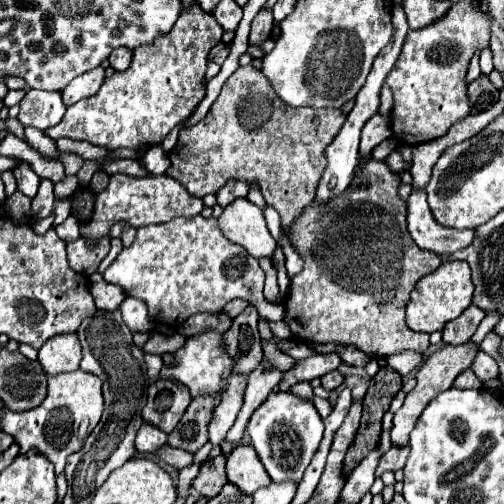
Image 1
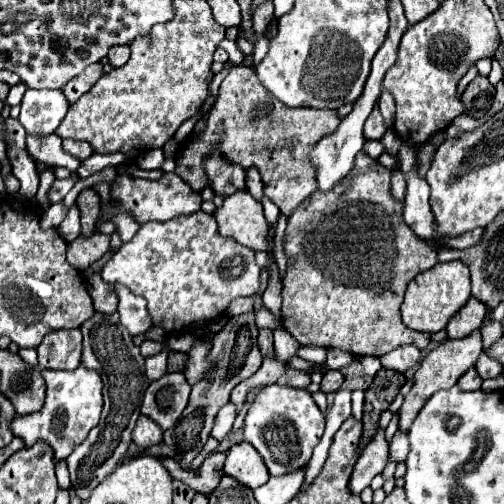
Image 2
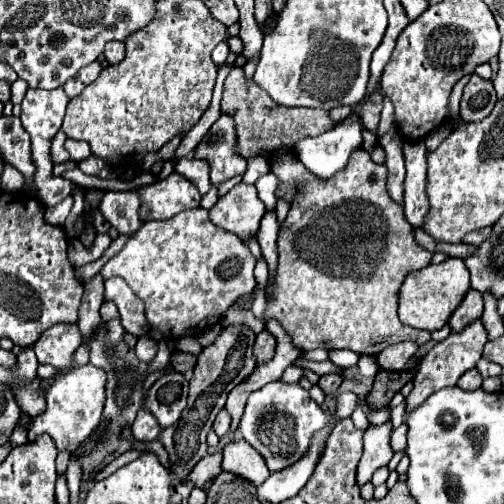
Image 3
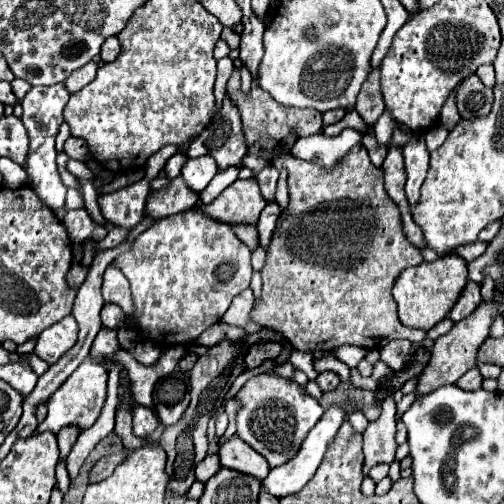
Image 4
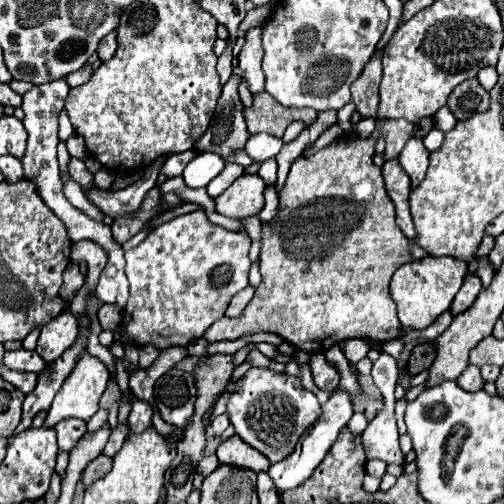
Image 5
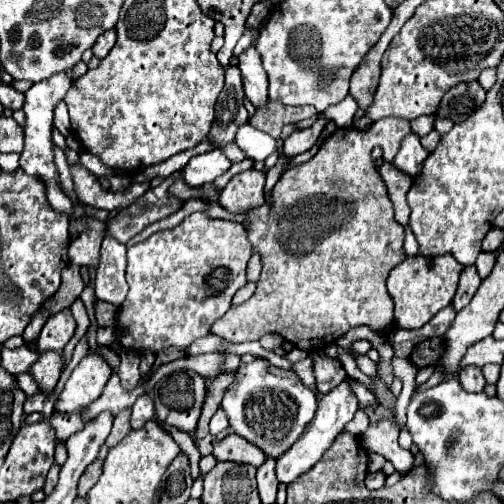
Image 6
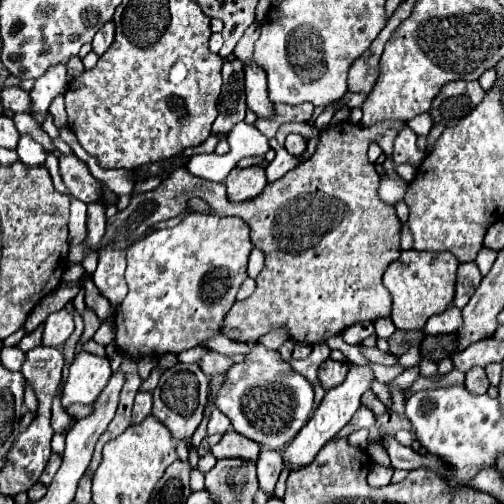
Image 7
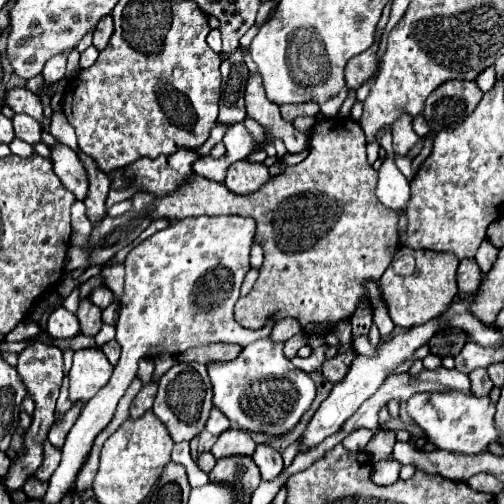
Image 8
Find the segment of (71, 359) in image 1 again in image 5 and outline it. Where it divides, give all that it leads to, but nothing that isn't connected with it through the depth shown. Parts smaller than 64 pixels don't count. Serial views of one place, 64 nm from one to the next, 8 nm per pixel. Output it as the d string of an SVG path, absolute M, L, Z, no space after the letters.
M64 310L62 314L58 314L48 324L42 326L36 352L46 362L54 362L66 348L72 346L76 334L78 334L78 322L70 310Z

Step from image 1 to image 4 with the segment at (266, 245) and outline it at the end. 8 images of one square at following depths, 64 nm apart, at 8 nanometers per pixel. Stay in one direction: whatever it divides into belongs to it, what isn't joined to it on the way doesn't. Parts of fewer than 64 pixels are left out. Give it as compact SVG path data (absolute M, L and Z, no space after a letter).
M248 178L248 180L236 180L214 202L198 205L195 209L198 208L206 216L218 222L256 224L264 206L266 206L266 200L260 194L258 180Z

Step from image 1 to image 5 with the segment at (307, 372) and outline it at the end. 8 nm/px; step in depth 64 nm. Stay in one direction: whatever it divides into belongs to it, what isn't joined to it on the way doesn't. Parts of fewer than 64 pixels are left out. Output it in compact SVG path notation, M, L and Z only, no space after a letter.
M352 338L352 340L348 340L346 342L346 346L344 346L344 354L346 354L346 358L352 362L352 364L356 364L358 360L362 360L366 354L368 354L368 350L370 350L370 344L366 342L366 340L362 340L362 338Z

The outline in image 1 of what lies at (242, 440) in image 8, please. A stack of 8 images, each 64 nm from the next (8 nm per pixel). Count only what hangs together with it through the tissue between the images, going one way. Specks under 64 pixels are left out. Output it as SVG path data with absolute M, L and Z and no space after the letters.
M238 444L228 460L226 460L226 474L232 484L236 484L244 494L254 494L258 488L268 486L268 472L260 460L256 460L256 452L248 444Z

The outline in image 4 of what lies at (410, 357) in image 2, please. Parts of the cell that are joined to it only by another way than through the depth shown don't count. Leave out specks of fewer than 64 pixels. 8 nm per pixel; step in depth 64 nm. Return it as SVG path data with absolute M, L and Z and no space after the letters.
M408 340L388 342L384 348L380 348L380 360L398 372L402 370L402 366L405 366L406 354L408 354L410 346L412 346L412 342L408 342Z

